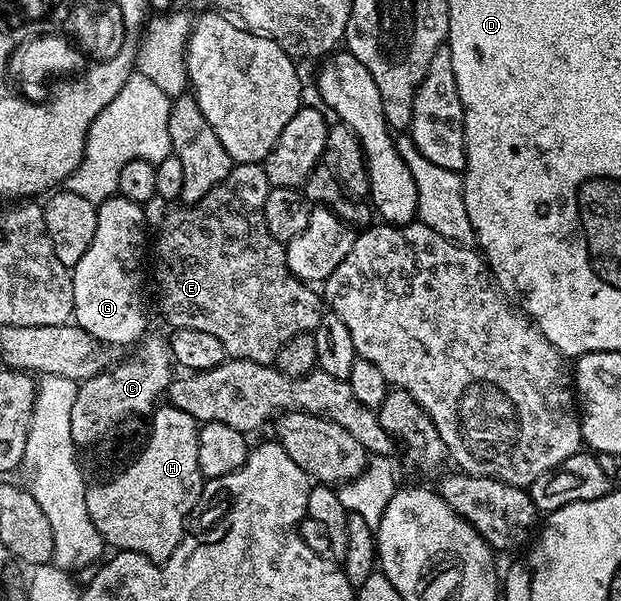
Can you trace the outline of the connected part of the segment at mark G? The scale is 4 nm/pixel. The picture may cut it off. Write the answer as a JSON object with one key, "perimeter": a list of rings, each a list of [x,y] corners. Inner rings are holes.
{"perimeter":[[[121,195],[102,202],[98,206],[96,235],[92,235],[92,243],[88,251],[84,251],[84,259],[80,259],[72,270],[73,324],[111,347],[133,346],[148,333],[146,301],[142,298],[142,256],[148,253],[146,211],[143,206]]]}

